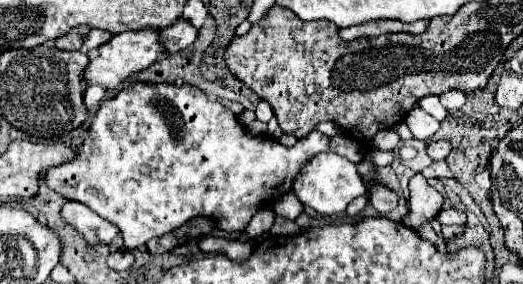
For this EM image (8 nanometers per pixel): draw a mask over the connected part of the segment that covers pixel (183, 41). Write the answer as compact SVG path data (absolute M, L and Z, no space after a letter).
M177 19L171 27L165 27L161 31L161 37L163 37L163 45L167 49L167 53L177 53L185 47L189 47L195 39L197 39L197 29L185 21L185 19Z

